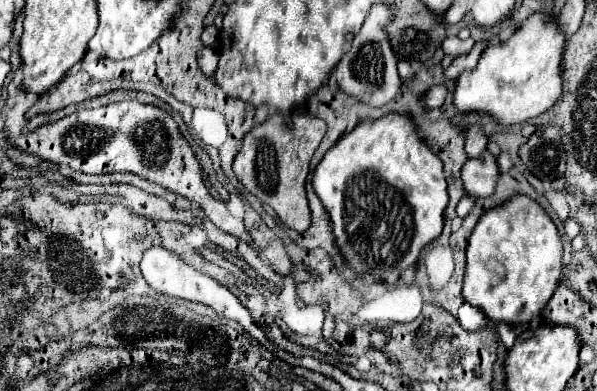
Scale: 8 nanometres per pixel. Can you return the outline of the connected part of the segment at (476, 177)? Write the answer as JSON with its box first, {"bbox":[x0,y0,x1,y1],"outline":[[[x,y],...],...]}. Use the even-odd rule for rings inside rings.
{"bbox":[462,150,500,198],"outline":[[[484,150],[480,158],[470,158],[462,166],[464,190],[472,198],[488,198],[488,196],[492,196],[498,176],[500,176],[498,162],[488,150]]]}

